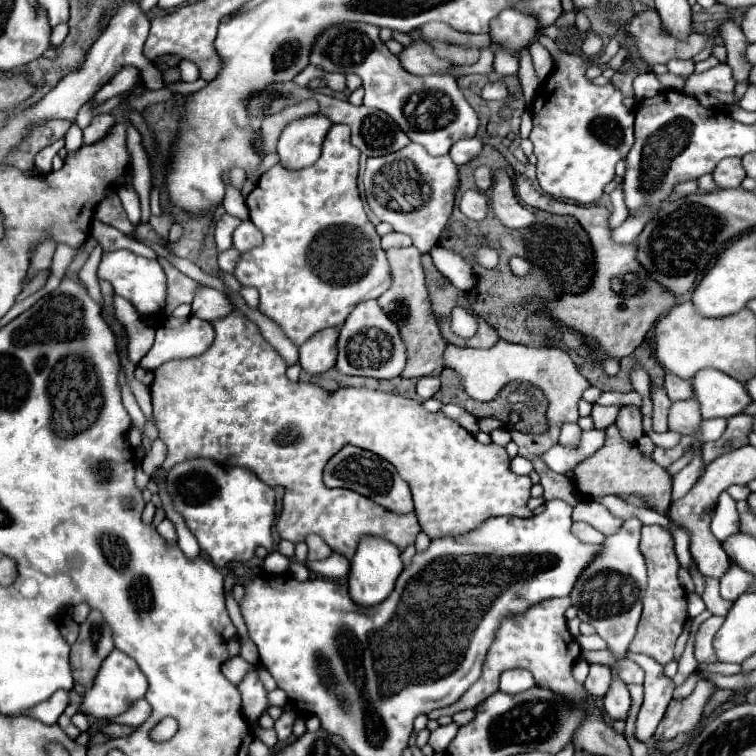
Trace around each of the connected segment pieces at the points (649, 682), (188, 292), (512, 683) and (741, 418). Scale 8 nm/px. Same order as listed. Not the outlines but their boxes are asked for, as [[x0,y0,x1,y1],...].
[[627,651,675,742],[157,256,199,316],[499,670,535,696],[703,414,751,464]]

